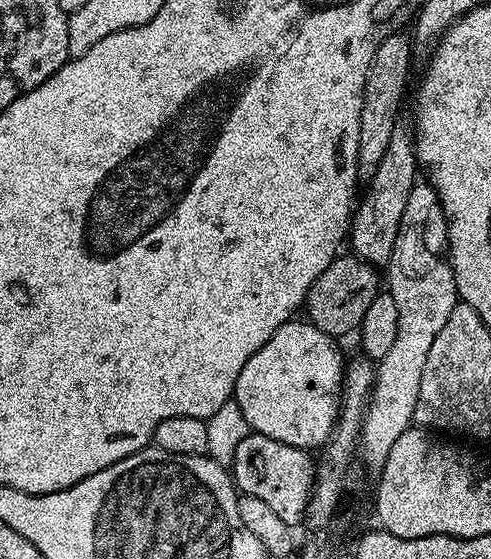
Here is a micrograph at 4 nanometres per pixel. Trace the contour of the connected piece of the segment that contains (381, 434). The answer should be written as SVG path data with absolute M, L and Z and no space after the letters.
M417 182L410 193L410 201L406 201L406 213L402 213L402 225L398 229L398 241L394 241L394 253L386 265L387 294L394 297L394 305L398 305L398 337L394 337L394 345L375 364L376 383L372 386L372 396L368 402L368 414L362 421L360 441L358 444L358 463L361 463L372 477L378 477L386 465L386 457L390 457L390 449L394 449L394 441L402 437L409 427L413 426L414 405L418 405L418 385L422 385L422 369L426 369L426 353L430 353L430 345L434 345L434 337L442 333L442 325L450 321L450 313L454 313L458 296L456 278L452 272L452 264L448 250L448 222L440 204L438 193L427 182Z

